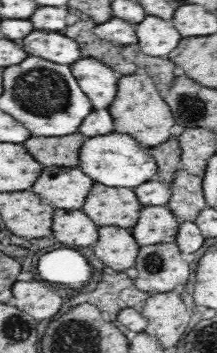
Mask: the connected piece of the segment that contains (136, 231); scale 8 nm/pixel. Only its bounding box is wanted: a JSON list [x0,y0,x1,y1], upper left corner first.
[131,206,179,246]

